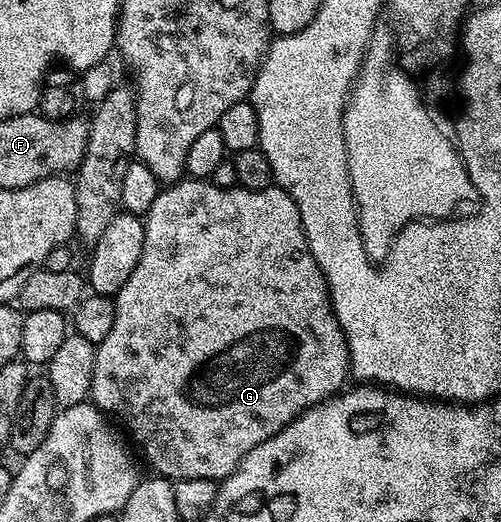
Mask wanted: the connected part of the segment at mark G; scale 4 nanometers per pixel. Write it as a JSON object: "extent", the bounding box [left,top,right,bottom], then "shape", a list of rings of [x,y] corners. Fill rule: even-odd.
{"extent":[90,178,350,482],"shape":[[[181,178],[161,187],[158,198],[154,198],[154,206],[150,206],[143,222],[142,258],[138,258],[134,274],[126,278],[126,286],[115,294],[116,313],[110,334],[106,334],[106,338],[96,345],[90,400],[101,412],[111,414],[125,429],[128,427],[132,431],[131,439],[140,443],[153,473],[173,482],[186,478],[210,478],[219,482],[240,465],[242,458],[246,458],[254,446],[262,446],[266,438],[278,434],[278,430],[297,420],[306,409],[330,399],[345,387],[344,379],[347,381],[350,376],[348,343],[334,314],[326,278],[318,262],[314,262],[314,254],[310,254],[298,206],[284,188],[219,188],[208,180]]]}

